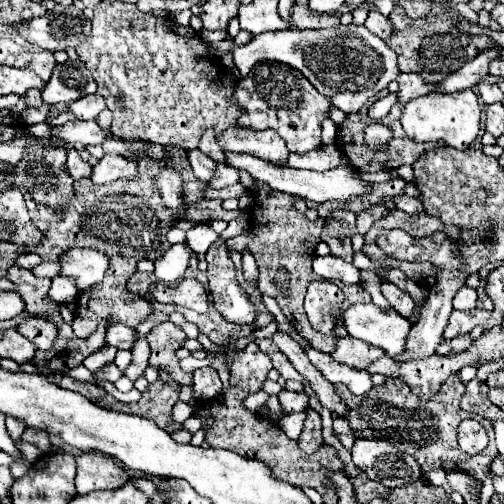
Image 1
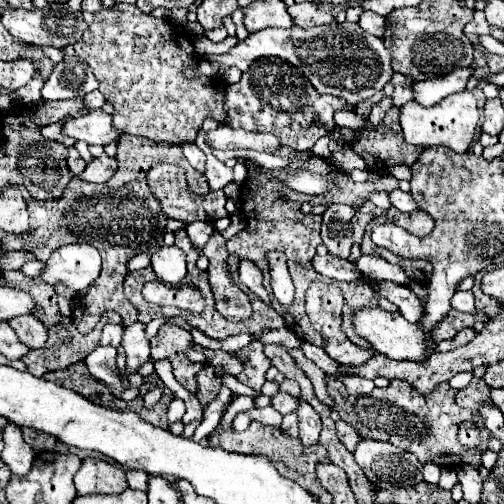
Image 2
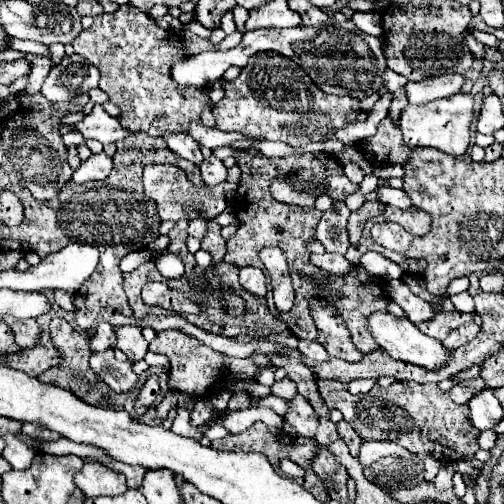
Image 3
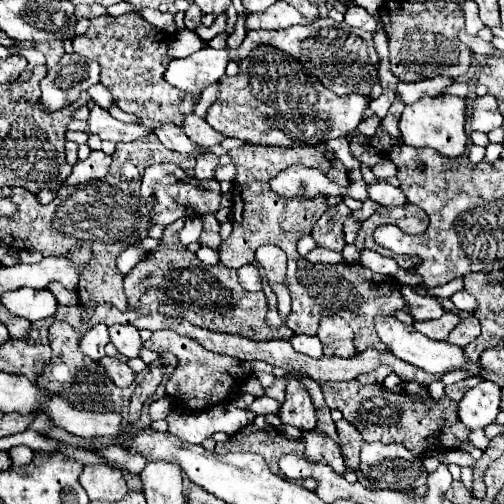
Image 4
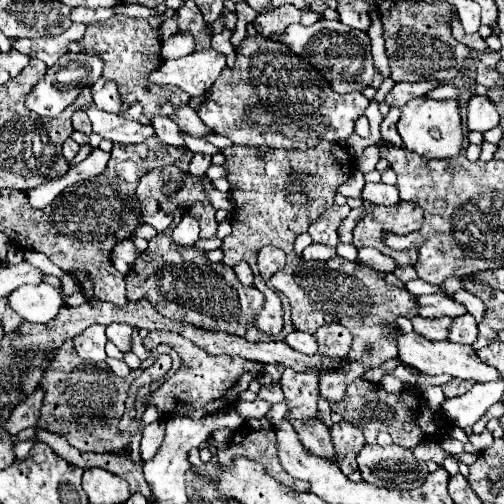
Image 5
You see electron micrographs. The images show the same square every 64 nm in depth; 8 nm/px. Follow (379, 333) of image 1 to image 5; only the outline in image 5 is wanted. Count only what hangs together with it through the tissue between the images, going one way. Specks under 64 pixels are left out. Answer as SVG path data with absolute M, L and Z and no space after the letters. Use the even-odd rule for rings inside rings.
M400 330L394 332L396 340L398 340L398 356L402 358L402 362L414 366L416 370L420 370L422 374L448 374L448 376L458 376L464 380L474 380L474 382L494 382L500 380L500 372L496 372L496 368L484 364L472 346L466 344L454 344L450 340L444 342L432 342L426 340L424 336L410 332L410 334L402 334Z

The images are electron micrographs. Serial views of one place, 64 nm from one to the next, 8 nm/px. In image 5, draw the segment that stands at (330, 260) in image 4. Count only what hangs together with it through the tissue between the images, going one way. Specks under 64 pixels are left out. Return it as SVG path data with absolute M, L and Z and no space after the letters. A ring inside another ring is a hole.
M310 244L304 252L302 252L302 258L306 260L330 260L332 256L336 256L336 248L328 248L324 244Z

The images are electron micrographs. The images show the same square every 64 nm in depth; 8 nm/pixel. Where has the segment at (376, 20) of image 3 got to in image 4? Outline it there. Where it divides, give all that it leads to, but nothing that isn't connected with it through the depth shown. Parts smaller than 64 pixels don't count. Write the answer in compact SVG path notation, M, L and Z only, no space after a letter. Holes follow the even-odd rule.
M346 6L344 22L348 22L350 26L358 26L366 32L374 32L376 28L376 20L362 6Z

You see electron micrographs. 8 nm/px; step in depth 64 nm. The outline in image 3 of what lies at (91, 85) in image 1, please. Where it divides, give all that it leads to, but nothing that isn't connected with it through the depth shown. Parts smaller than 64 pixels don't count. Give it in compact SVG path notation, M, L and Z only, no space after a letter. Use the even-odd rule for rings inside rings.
M72 54L64 56L58 66L52 66L48 78L42 84L42 94L50 102L68 102L74 96L96 88L98 80L98 68L94 64L88 64L88 60L82 56Z

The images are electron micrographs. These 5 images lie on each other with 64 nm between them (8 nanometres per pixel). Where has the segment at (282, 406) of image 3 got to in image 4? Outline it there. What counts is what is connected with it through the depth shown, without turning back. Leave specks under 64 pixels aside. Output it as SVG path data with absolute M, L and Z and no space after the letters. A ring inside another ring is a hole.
M262 396L262 398L256 398L256 400L248 406L248 410L252 410L256 416L266 416L266 414L272 414L272 412L280 410L280 404L274 402L272 398Z

